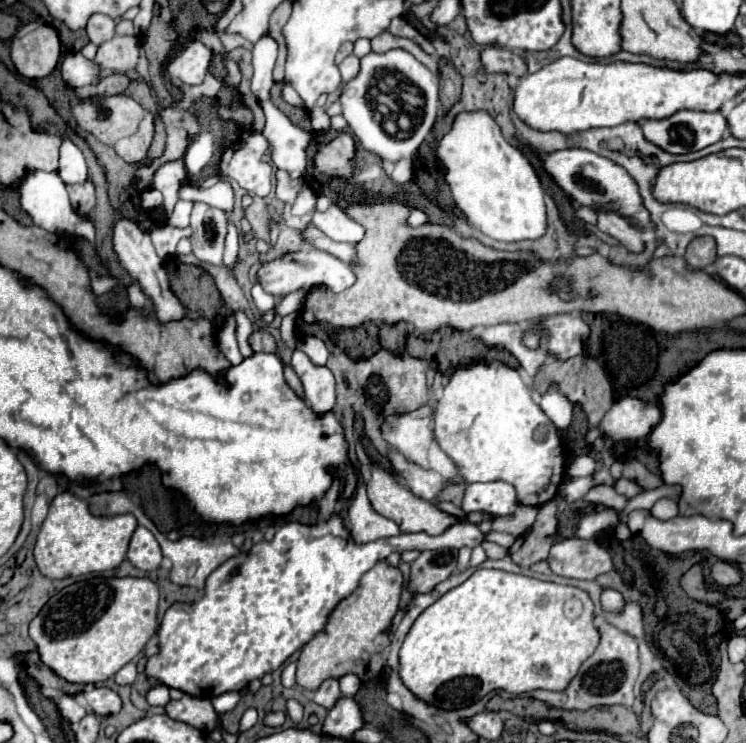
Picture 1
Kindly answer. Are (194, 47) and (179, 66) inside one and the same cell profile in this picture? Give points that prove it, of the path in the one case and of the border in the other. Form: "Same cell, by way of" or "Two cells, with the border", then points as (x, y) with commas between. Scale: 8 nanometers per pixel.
Same cell, by way of (185, 56)

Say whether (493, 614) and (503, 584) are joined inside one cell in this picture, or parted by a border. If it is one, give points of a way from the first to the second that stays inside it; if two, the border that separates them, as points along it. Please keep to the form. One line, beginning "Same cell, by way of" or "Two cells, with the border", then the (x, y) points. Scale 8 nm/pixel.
Same cell, by way of (505, 600)

